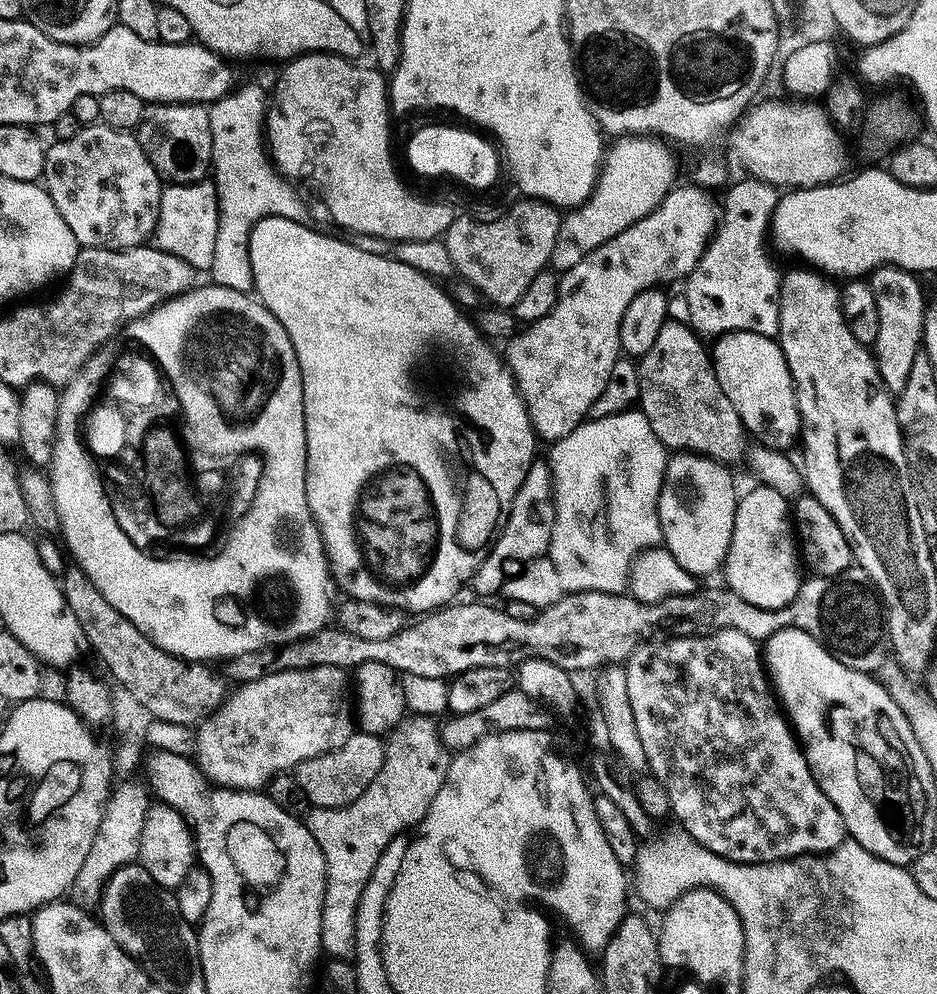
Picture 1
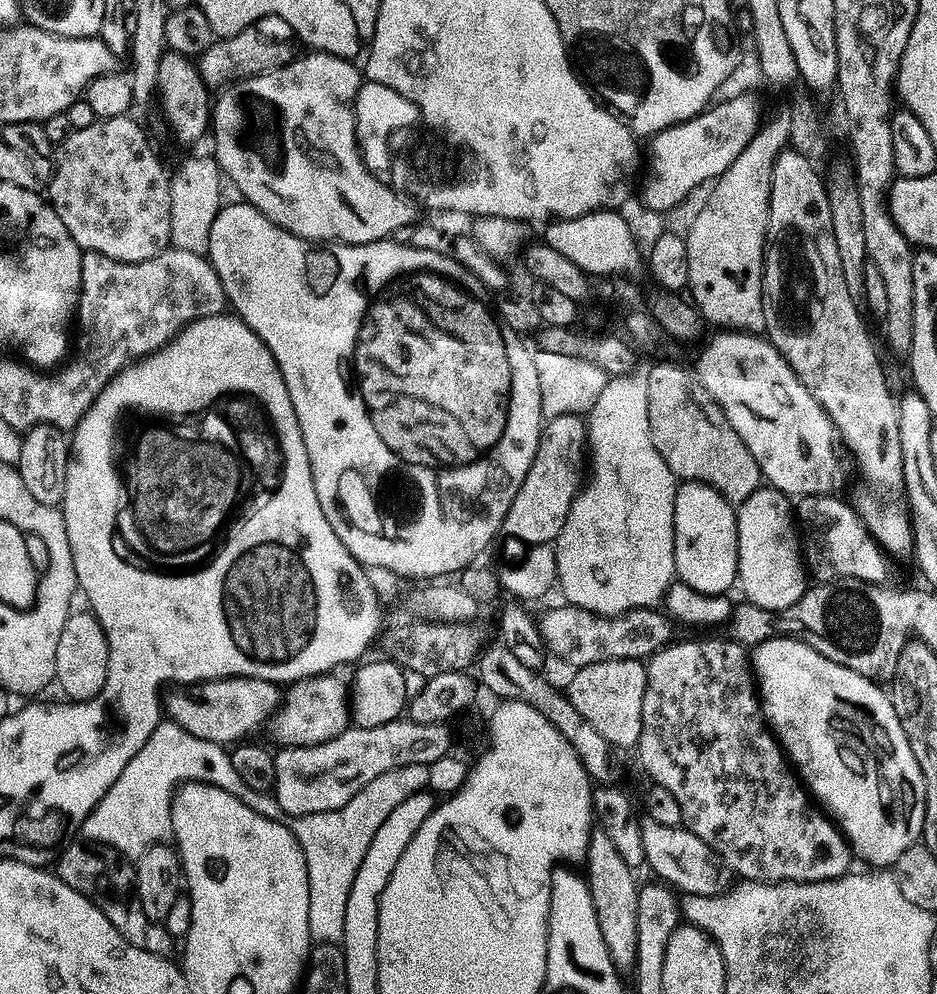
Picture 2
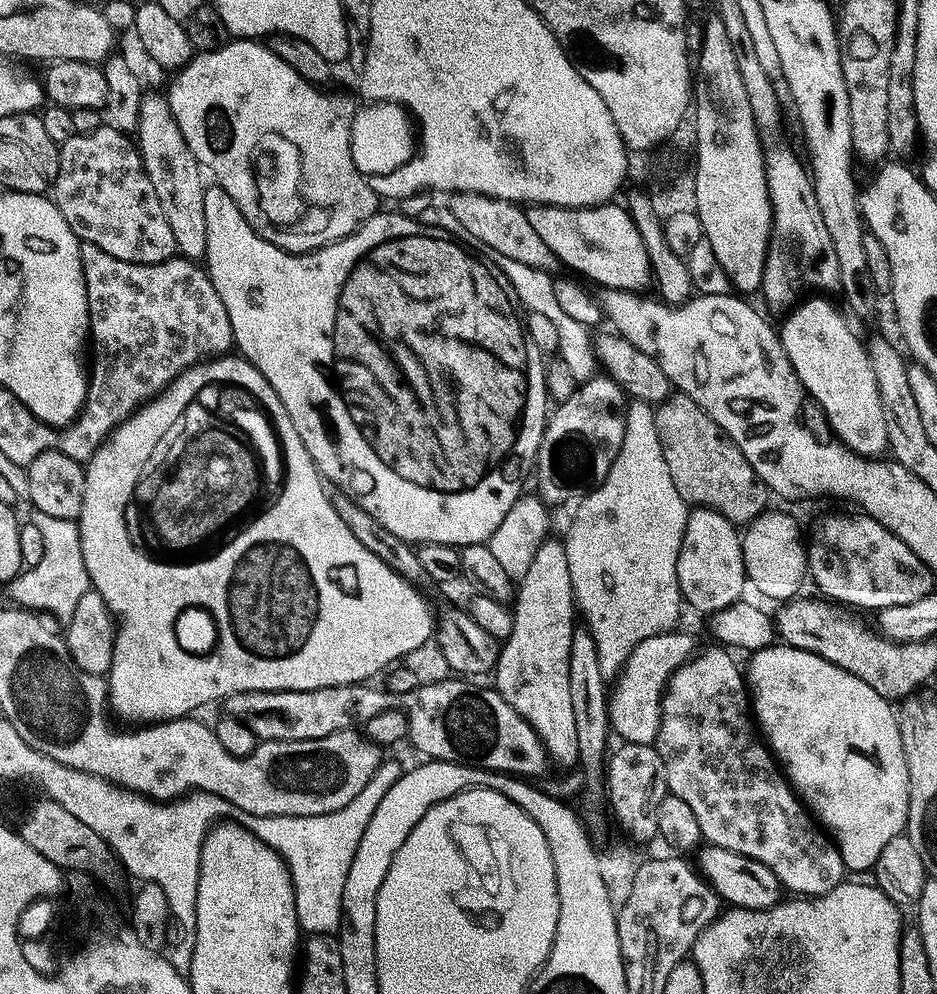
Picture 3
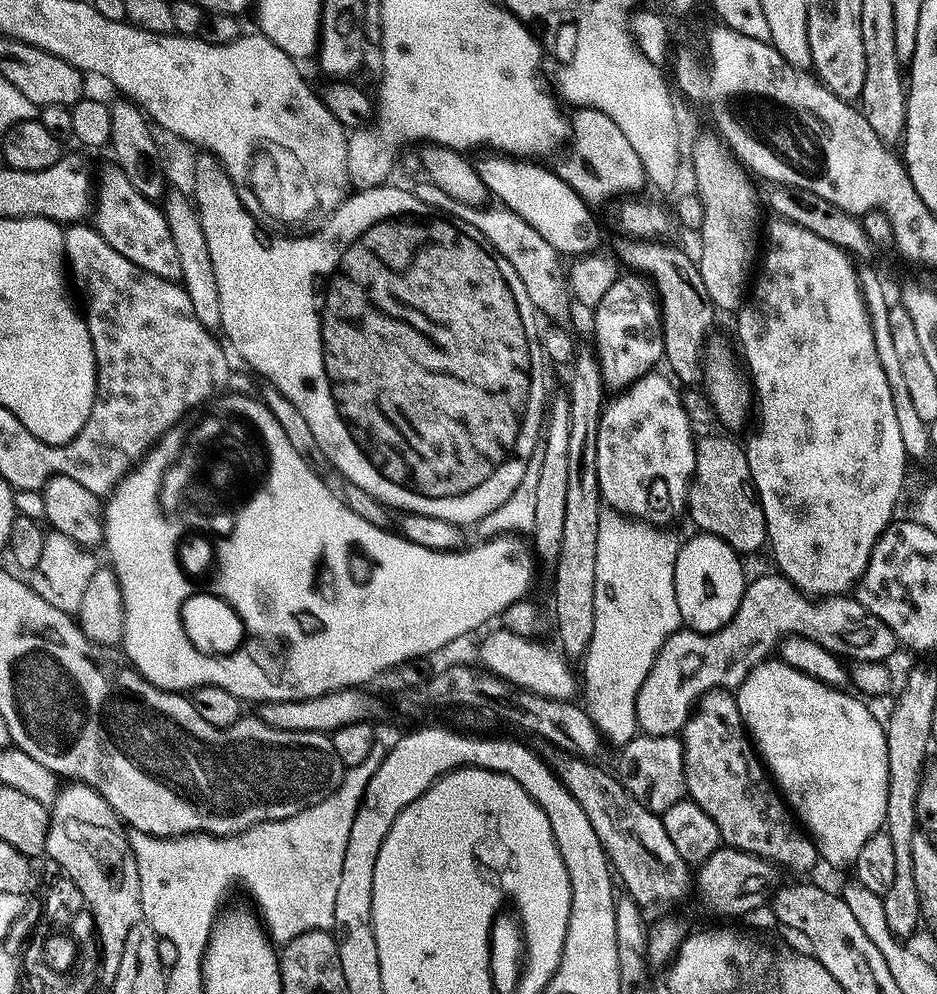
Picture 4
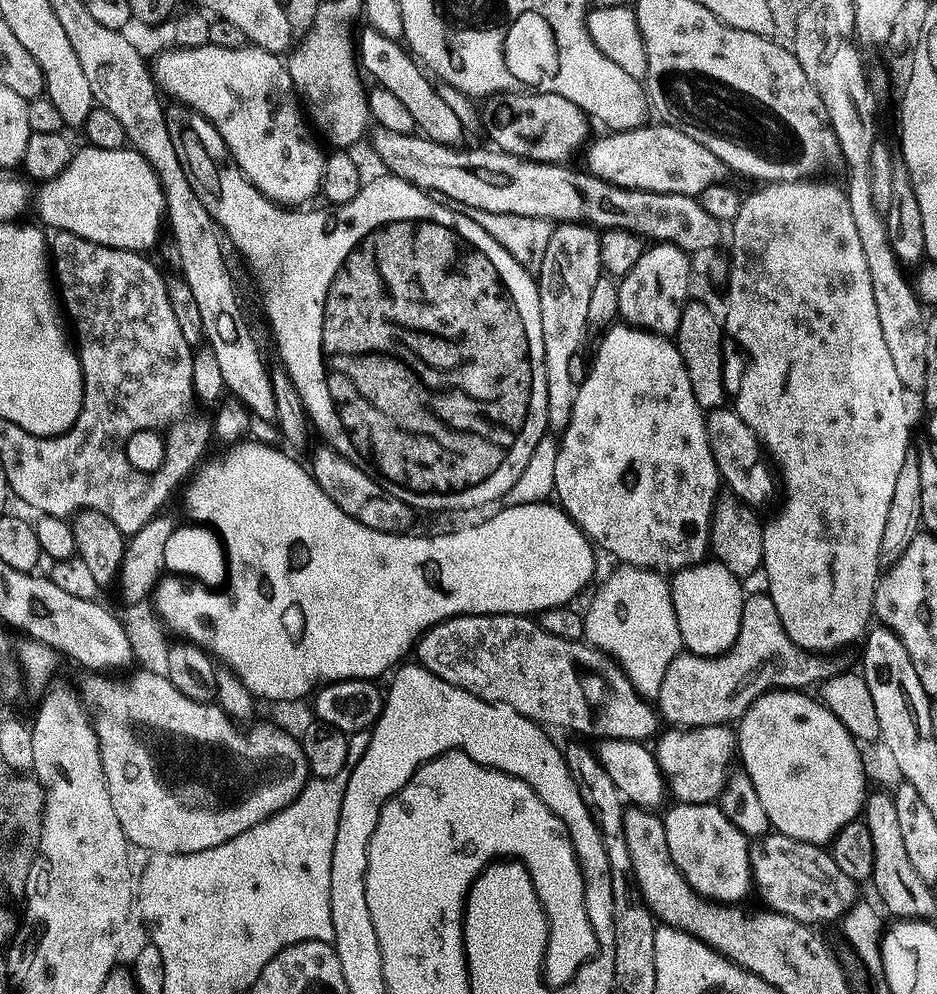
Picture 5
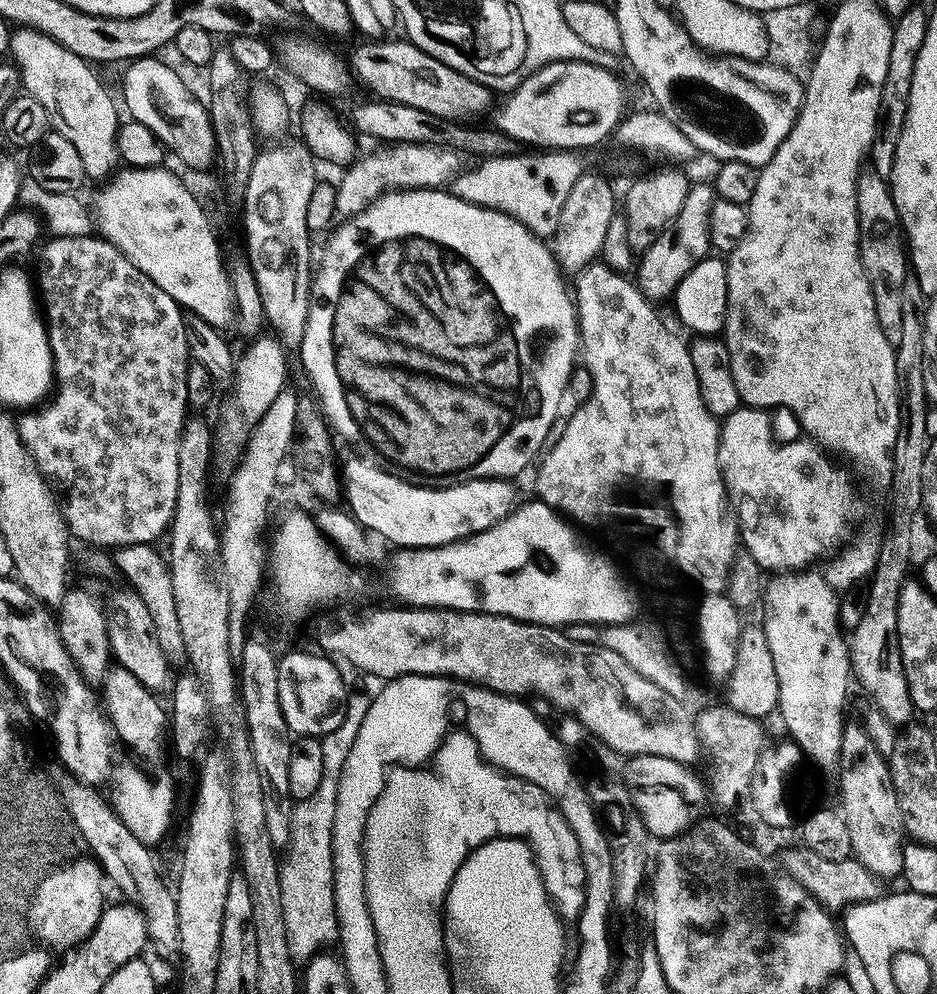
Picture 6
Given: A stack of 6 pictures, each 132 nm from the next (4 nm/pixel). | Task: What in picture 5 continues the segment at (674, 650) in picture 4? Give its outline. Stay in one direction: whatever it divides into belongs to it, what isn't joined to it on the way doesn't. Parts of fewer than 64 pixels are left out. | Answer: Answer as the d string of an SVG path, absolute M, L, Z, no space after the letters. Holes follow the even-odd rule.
M749 595L744 601L744 621L738 634L738 642L724 656L694 656L682 654L674 658L670 670L666 672L666 682L662 684L658 701L658 712L665 725L673 729L705 728L706 726L735 725L744 719L746 713L762 698L765 692L783 692L785 690L808 690L808 687L819 685L833 675L834 669L828 658L804 652L796 647L774 610L772 597Z

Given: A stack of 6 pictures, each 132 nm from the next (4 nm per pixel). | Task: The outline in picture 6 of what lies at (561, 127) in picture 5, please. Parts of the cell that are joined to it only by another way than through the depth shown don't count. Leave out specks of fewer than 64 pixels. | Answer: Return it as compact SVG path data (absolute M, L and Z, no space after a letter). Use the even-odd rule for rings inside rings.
M390 40L364 42L350 59L350 70L353 77L358 79L370 90L377 99L402 104L411 108L422 110L424 113L434 114L442 120L449 122L468 122L493 109L492 102L495 95L490 88L474 82L473 79L460 75L445 63L438 62L430 57L421 48L409 40L390 42Z

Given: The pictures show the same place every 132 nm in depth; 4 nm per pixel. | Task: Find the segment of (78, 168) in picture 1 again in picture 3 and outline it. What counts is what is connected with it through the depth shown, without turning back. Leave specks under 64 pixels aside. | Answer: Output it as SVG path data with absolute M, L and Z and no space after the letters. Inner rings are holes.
M101 125L94 134L76 135L61 145L54 201L76 237L83 243L98 246L98 250L106 250L110 258L131 264L165 264L167 260L177 259L174 230L170 230L170 222L166 222L166 213L162 211L162 202L158 202L150 174L146 174L139 147L129 135L110 125Z

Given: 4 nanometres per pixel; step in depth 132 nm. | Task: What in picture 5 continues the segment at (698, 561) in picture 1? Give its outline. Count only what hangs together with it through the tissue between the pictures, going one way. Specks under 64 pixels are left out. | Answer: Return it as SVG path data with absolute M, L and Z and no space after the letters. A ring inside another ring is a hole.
M705 562L675 573L670 587L674 598L674 614L678 614L678 630L682 630L685 649L694 656L724 656L738 642L744 621L745 585L726 566Z

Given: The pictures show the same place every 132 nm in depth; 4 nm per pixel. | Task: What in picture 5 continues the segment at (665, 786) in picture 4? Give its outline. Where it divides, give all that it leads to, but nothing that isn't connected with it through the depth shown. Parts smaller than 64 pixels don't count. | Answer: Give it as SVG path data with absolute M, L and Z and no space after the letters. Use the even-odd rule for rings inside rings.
M722 724L705 728L678 728L666 732L655 741L654 753L667 781L671 799L681 804L717 803L723 797L734 772L732 760L734 764L738 756L737 733Z

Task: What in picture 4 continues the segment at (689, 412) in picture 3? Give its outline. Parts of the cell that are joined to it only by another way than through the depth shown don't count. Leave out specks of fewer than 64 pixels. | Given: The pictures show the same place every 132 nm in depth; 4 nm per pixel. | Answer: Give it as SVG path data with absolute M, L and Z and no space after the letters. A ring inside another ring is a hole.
M708 434L696 445L696 477L688 491L687 515L706 536L722 538L741 557L749 558L755 552L769 547L766 514L760 505L754 478L750 474L747 451L724 436Z

